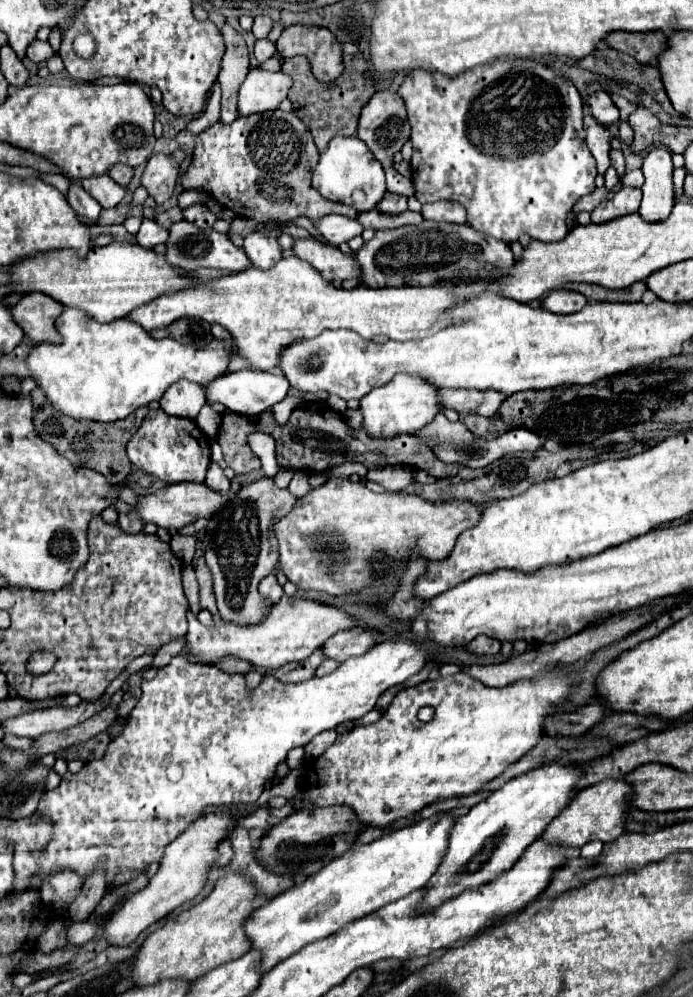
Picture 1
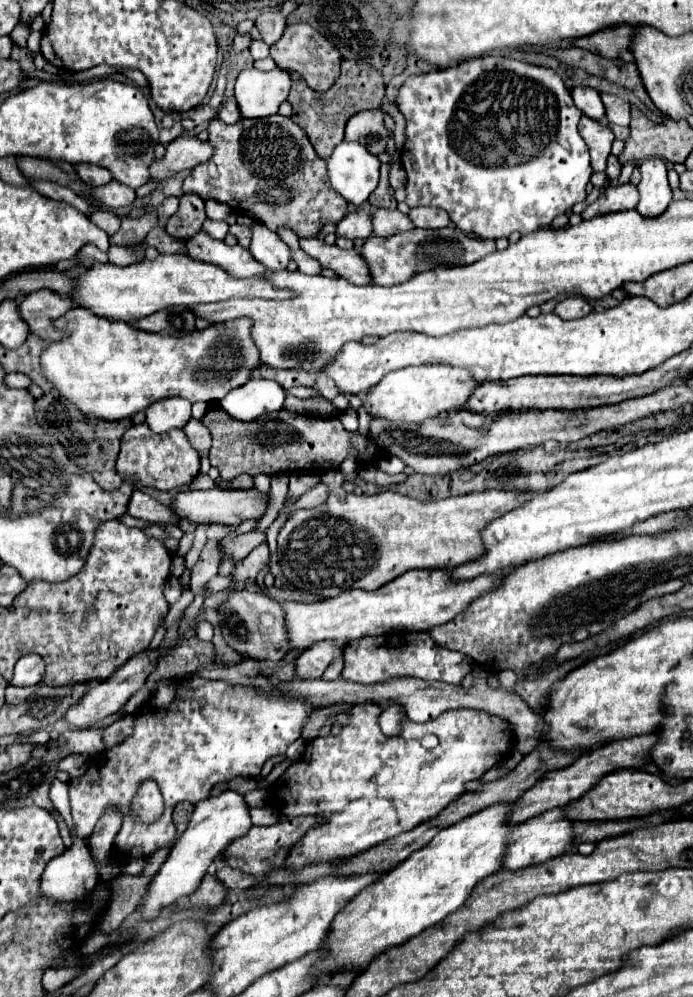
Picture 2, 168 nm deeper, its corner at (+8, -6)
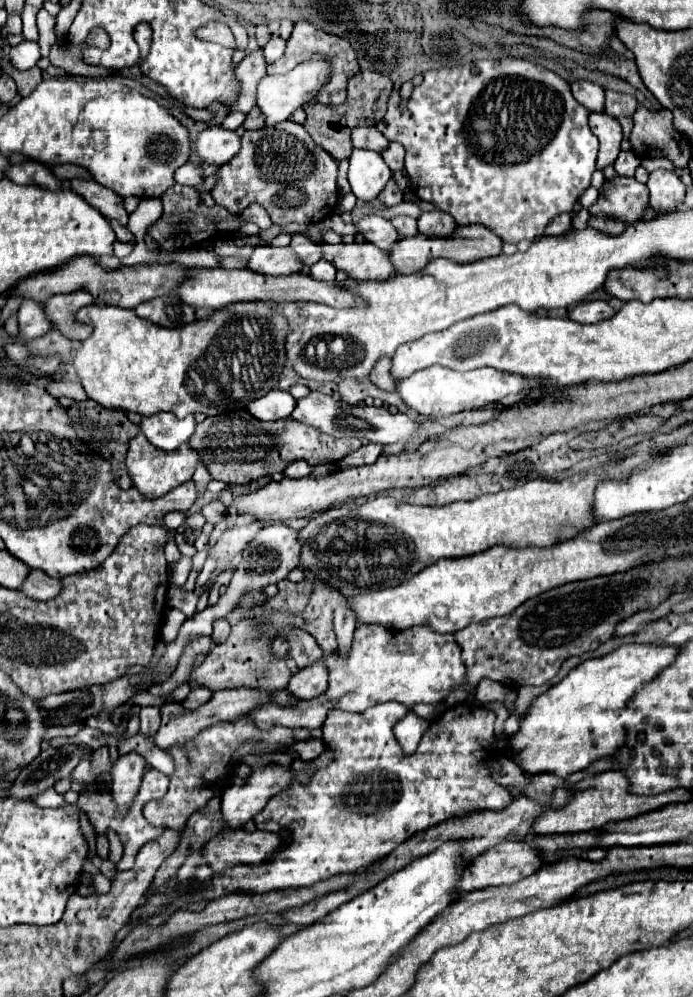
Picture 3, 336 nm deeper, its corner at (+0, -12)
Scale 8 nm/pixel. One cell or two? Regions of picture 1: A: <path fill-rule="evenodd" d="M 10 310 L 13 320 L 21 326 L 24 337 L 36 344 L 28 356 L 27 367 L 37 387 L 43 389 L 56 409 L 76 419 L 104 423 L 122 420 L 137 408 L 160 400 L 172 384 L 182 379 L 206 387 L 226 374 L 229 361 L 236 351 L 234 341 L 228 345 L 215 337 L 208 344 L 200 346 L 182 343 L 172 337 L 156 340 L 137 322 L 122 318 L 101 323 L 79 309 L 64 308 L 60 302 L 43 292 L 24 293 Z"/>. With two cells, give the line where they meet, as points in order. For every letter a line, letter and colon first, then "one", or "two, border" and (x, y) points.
A: two, border (64, 308), (54, 322), (61, 341), (36, 345)

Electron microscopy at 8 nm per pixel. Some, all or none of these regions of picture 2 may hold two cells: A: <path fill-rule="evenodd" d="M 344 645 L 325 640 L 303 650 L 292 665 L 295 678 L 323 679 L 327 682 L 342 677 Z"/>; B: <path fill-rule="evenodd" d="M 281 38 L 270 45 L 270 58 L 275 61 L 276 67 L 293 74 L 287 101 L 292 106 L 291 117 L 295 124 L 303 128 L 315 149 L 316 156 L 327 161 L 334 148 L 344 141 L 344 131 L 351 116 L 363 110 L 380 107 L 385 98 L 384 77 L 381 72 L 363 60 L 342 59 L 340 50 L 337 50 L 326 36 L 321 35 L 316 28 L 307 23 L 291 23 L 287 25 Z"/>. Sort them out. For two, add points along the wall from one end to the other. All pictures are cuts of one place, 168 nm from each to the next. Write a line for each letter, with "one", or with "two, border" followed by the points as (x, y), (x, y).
A: two, border (342, 658), (336, 658), (322, 673), (322, 678)
B: two, border (342, 59), (339, 64), (339, 75), (325, 91), (315, 90), (300, 76), (293, 75)

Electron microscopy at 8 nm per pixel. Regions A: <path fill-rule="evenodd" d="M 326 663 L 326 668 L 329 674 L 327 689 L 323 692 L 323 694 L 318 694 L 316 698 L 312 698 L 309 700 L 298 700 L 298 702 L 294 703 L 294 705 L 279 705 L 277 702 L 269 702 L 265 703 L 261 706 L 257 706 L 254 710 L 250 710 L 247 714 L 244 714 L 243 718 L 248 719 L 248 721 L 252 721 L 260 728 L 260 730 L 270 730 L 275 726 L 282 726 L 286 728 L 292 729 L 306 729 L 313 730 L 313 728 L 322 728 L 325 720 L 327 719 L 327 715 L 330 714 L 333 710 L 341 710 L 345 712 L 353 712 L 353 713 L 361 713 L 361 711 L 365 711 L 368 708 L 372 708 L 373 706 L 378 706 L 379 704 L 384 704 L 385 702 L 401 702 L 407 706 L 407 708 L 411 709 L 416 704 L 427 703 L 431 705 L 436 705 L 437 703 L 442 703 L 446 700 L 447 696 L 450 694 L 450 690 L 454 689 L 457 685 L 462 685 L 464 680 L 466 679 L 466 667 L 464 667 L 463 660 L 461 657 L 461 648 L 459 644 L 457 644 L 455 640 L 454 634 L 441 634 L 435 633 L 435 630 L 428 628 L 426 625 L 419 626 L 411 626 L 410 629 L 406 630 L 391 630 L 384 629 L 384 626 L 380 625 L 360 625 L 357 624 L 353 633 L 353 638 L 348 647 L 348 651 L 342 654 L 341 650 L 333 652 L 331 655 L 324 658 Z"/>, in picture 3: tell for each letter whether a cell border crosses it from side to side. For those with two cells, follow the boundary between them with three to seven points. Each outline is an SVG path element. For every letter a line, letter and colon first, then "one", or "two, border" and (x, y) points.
A: one

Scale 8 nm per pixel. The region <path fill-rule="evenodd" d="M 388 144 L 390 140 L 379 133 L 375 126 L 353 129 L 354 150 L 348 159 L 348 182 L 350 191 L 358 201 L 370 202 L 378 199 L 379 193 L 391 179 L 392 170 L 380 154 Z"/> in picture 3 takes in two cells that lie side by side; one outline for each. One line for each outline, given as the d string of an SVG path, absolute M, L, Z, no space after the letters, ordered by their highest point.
M375 126L355 127L352 131L353 149L367 149L375 152L383 152L390 144L390 140L379 133Z
M354 148L348 161L350 191L358 201L370 202L378 199L379 193L392 175L392 170L387 166L380 152Z

